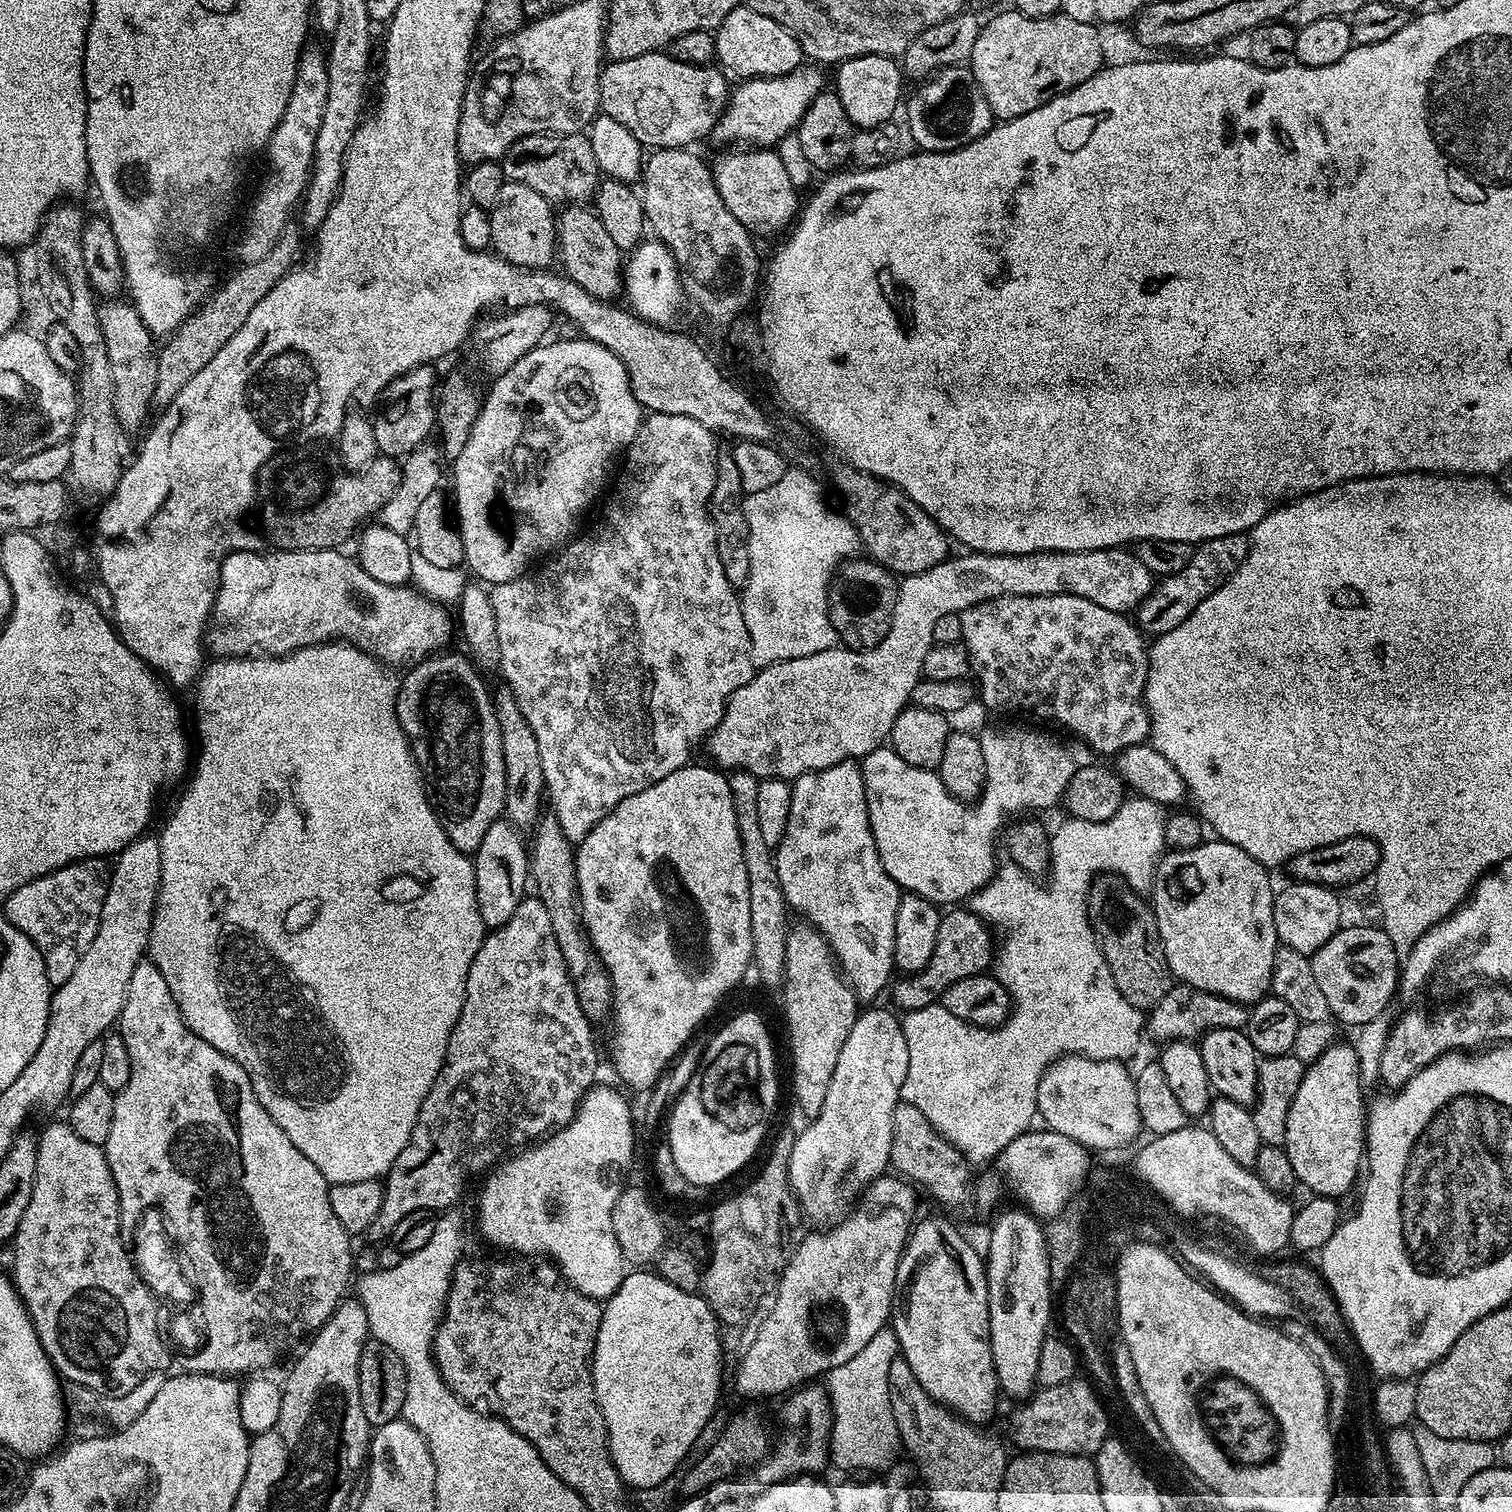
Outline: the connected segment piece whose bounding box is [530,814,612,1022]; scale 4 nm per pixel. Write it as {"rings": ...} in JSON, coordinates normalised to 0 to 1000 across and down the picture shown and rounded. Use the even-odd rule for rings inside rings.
{"rings":[[[366,538],[358,539],[353,546],[352,552],[352,556],[351,553],[351,587],[361,599],[361,604],[364,604],[364,612],[366,612],[366,620],[372,628],[372,634],[376,640],[376,646],[378,647],[381,659],[388,673],[390,676],[401,675],[405,668],[405,645],[402,644],[402,640],[397,636],[396,631],[392,627],[386,615],[386,610],[384,607],[379,556],[374,554],[369,541]]]}

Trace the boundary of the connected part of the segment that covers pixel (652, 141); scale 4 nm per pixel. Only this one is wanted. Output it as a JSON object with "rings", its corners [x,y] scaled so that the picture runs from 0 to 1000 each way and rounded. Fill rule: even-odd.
{"rings":[[[437,33],[436,34],[428,34],[422,38],[414,38],[413,40],[405,40],[400,42],[397,46],[397,74],[400,77],[406,78],[407,80],[410,81],[411,83],[417,86],[419,89],[419,91],[425,96],[427,99],[433,99],[435,98],[455,98],[456,97],[460,97],[465,90],[470,91],[472,89],[473,83],[476,79],[476,77],[479,75],[479,71],[481,69],[483,63],[482,51],[479,50],[476,44],[469,44],[468,42],[454,42],[454,41],[448,41],[441,34]]]}

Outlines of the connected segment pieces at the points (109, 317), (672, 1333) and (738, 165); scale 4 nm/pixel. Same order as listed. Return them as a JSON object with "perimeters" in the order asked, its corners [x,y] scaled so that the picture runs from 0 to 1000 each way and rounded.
{"perimeters":[[[[69,197],[64,200],[63,205],[67,224],[70,224],[70,235],[73,237],[74,265],[77,276],[83,286],[87,287],[99,280],[98,272],[102,270],[101,264],[102,253],[104,253],[104,228],[101,226],[101,218],[95,215],[93,204],[89,200],[84,201],[82,197]]],[[[418,840],[413,843],[411,851],[405,857],[403,857],[399,863],[397,869],[397,879],[392,896],[392,913],[394,920],[394,926],[399,936],[399,942],[402,944],[402,958],[405,960],[405,966],[409,972],[409,975],[413,978],[416,985],[429,984],[435,983],[440,979],[444,979],[448,975],[447,970],[456,965],[455,960],[460,955],[460,952],[466,947],[468,938],[474,934],[474,928],[476,926],[476,881],[475,874],[471,865],[468,863],[465,856],[454,854],[443,848],[440,848],[437,844],[431,840]]],[[[482,97],[474,106],[470,106],[470,112],[474,128],[480,134],[480,139],[483,139],[498,157],[518,154],[527,145],[530,130],[526,130],[528,126],[520,116],[520,109],[511,98]]]]}

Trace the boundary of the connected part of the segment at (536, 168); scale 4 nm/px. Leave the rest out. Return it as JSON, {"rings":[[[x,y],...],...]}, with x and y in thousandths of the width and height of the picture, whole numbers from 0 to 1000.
{"rings":[[[386,87],[346,90],[333,100],[330,108],[334,120],[349,123],[368,136],[391,133],[394,130],[394,123],[398,118],[392,97]]]}

